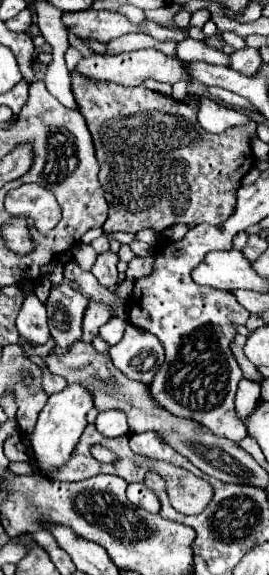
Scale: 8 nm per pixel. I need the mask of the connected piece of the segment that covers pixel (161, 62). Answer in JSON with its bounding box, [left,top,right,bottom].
[75,49,191,85]

